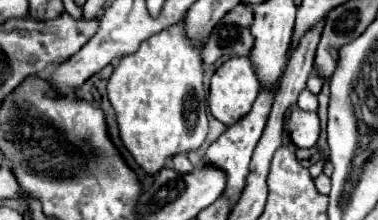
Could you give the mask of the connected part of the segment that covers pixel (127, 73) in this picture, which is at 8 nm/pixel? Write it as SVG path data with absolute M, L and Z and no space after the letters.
M183 22L143 40L143 44L135 54L121 58L119 66L115 68L107 84L107 92L109 92L109 102L117 116L117 126L123 146L131 152L133 160L149 176L161 172L167 166L169 158L197 150L207 136L207 102L203 92L201 48L195 48L187 40Z

